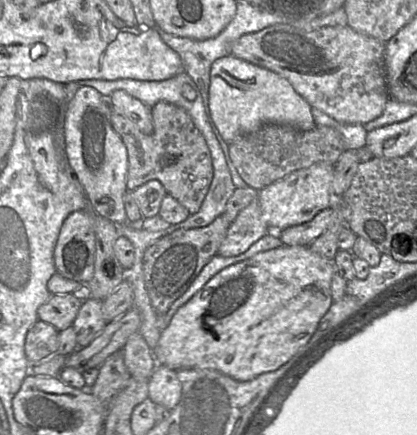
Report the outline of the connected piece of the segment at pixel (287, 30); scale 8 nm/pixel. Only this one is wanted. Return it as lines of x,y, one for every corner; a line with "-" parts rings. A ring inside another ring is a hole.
275,24
239,37
232,43
230,55
284,77
311,107
341,123
363,125
372,121
382,114
386,103
392,99
386,81
385,43
349,26
330,26
308,32
290,24

